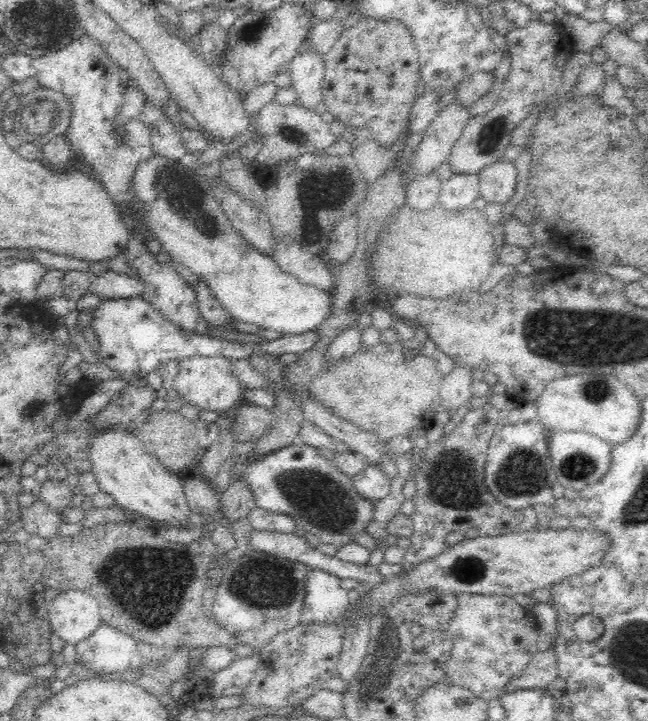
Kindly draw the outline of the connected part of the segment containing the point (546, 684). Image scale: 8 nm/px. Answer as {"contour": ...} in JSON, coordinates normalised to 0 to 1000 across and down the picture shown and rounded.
{"contour":[[[852,899],[833,900],[818,918],[776,951],[776,960],[815,957],[821,954],[850,956],[850,946],[860,939],[860,910]]]}

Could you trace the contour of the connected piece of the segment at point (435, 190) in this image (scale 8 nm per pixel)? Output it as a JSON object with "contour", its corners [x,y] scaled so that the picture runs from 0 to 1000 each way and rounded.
{"contour":[[[673,237],[645,243],[628,258],[627,284],[642,291],[657,291],[676,280],[681,252]]]}

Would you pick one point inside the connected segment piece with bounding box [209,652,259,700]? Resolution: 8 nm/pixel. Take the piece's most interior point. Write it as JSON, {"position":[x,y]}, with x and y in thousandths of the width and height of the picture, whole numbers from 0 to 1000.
{"position":[358,943]}

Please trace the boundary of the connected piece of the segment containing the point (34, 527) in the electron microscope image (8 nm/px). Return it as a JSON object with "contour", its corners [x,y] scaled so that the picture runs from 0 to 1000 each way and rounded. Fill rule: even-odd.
{"contour":[[[62,693],[52,695],[45,703],[34,706],[35,730],[49,743],[80,746],[93,735],[94,712],[80,707]]]}

